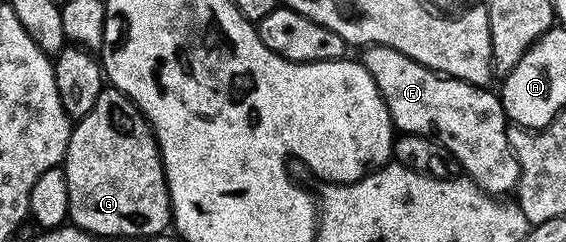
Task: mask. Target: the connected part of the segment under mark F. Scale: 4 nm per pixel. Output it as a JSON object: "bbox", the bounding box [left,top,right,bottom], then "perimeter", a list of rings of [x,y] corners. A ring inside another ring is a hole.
{"bbox":[361,45,520,195],"perimeter":[[[371,45],[363,48],[361,53],[361,63],[368,71],[368,75],[372,75],[388,107],[390,119],[394,121],[394,128],[399,134],[415,133],[421,137],[432,137],[440,142],[458,160],[462,173],[471,181],[475,181],[485,193],[510,195],[517,190],[520,167],[508,143],[508,118],[502,106],[502,98],[497,92],[489,93],[491,90],[481,85],[469,85],[466,81],[447,77],[445,73],[435,73],[433,69],[408,59],[408,55],[392,47]]]}

